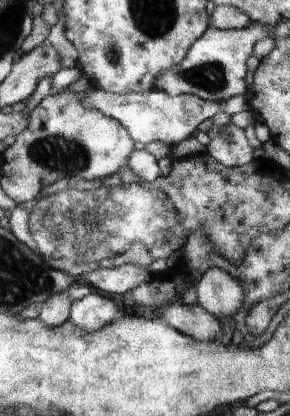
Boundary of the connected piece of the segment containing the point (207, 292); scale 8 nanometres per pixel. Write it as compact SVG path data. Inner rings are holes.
M210 268L197 285L198 301L214 317L232 319L246 299L243 282L220 268Z

